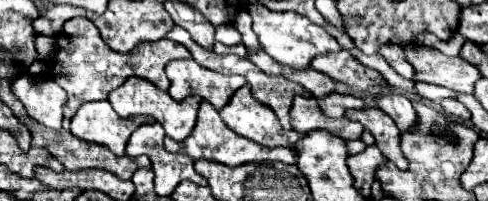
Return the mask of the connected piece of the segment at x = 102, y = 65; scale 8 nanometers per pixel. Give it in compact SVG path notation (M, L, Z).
M86 17L70 19L60 31L60 35L56 35L56 51L54 51L54 57L50 59L50 67L52 67L52 75L56 83L68 93L68 101L64 105L62 127L66 127L66 123L74 117L74 113L78 111L82 103L106 99L108 93L120 87L128 77L148 79L150 83L166 91L170 87L170 81L164 73L164 67L168 61L182 59L182 57L190 57L190 51L184 45L170 41L170 39L144 41L144 43L138 43L130 53L114 53L102 41L92 21L88 21Z

